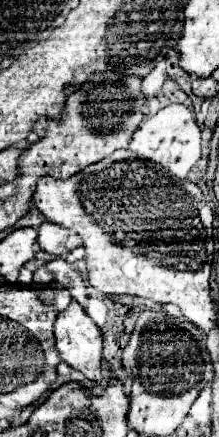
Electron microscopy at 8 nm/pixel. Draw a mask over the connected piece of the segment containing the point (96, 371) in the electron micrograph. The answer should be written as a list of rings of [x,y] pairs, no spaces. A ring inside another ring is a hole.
[[[72,300],[70,306],[58,314],[54,324],[54,336],[56,336],[56,350],[60,358],[68,366],[86,374],[86,378],[94,386],[98,386],[102,380],[102,332],[98,330],[98,326],[92,322],[92,318],[84,312],[84,308],[78,302]]]

